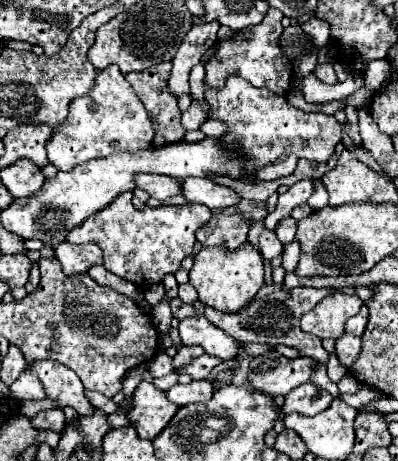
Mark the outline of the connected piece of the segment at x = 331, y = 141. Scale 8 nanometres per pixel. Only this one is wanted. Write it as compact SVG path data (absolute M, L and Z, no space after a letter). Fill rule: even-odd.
M230 76L220 92L212 92L206 86L206 100L210 104L210 118L228 122L228 136L222 138L228 150L236 150L248 156L248 168L256 170L274 162L280 154L296 154L312 162L326 162L336 144L340 142L342 128L332 116L320 112L302 112L268 90L254 88L250 82L238 76Z

